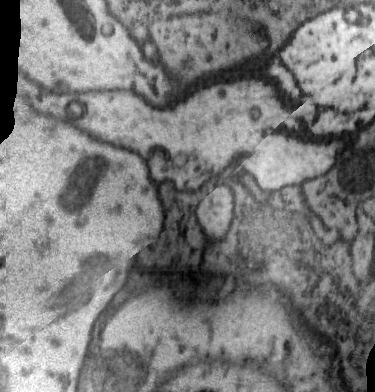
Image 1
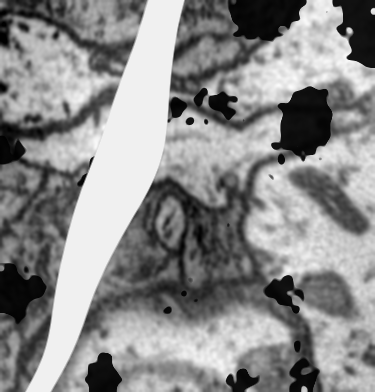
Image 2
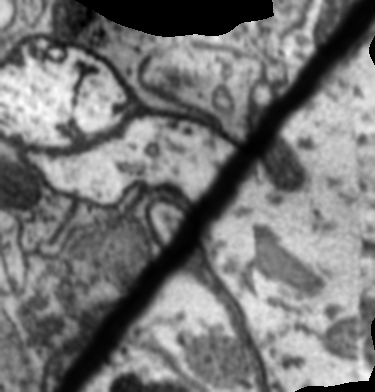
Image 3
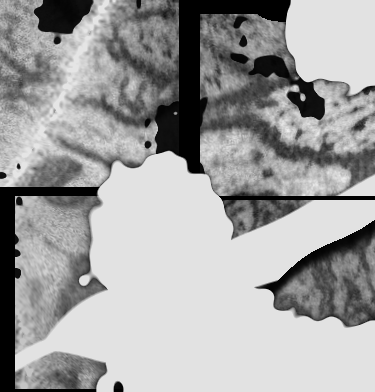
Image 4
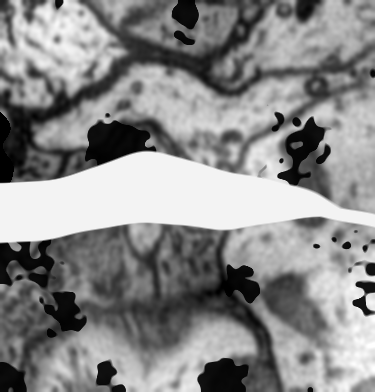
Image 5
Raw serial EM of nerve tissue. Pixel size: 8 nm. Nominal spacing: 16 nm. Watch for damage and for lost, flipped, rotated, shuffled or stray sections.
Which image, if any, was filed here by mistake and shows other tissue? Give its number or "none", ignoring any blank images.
none

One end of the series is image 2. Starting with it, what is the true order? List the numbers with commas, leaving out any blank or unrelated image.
2, 4, 5, 1, 3

